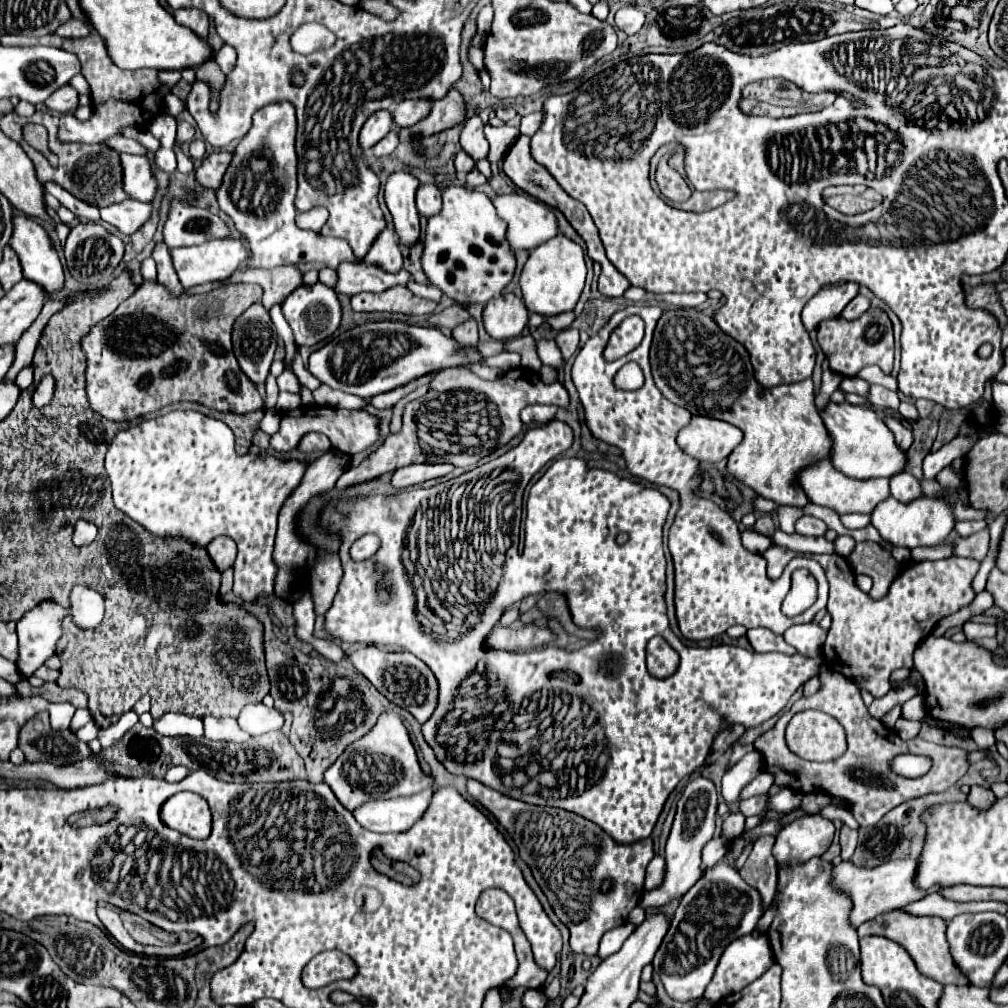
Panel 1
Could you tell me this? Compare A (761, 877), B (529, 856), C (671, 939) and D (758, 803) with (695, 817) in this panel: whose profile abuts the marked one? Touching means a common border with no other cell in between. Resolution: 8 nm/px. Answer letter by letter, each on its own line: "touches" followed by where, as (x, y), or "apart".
A: apart
B: touches (639, 897)
C: touches (694, 882)
D: apart

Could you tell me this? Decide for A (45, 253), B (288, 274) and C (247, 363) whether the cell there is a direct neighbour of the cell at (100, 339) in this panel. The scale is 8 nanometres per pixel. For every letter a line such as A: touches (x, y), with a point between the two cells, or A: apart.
A: apart
B: touches (250, 282)
C: touches (232, 344)

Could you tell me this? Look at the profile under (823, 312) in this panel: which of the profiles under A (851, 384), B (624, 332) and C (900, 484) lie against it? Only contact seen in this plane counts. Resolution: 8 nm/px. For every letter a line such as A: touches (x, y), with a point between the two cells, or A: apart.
A: apart
B: apart
C: apart

